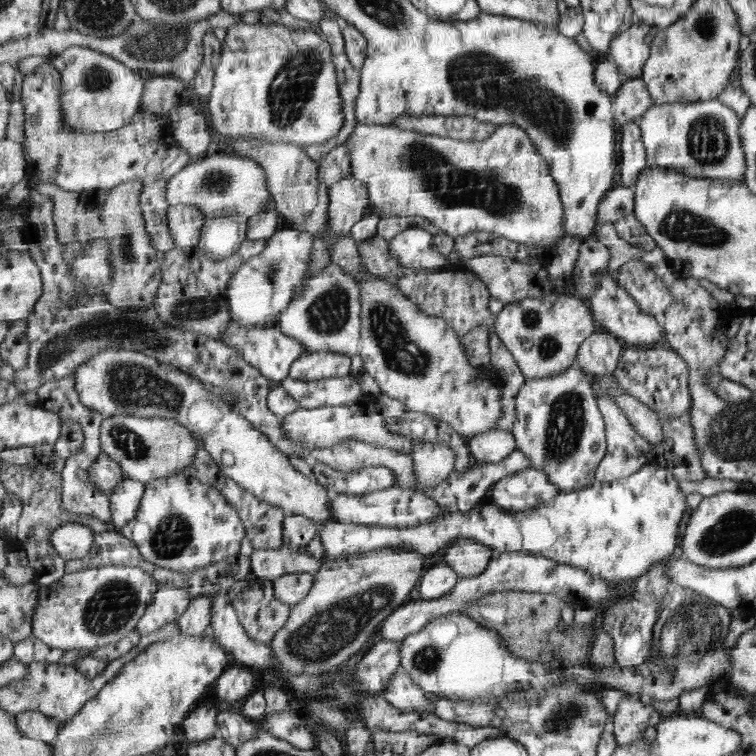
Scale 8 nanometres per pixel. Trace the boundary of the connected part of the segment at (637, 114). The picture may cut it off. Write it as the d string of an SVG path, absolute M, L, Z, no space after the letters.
M642 79L625 80L624 86L615 95L617 124L620 128L629 121L641 120L653 106L653 96Z

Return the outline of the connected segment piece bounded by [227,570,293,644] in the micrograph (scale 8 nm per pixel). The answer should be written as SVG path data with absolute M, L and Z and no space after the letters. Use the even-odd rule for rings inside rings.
M252 570L245 579L238 580L228 591L231 604L244 625L249 638L257 642L270 644L292 615L292 605L281 602L276 597L274 582L267 577L257 576Z

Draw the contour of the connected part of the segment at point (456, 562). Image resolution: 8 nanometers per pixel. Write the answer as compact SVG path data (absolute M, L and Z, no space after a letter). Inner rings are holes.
M460 538L446 550L444 560L462 577L481 575L492 562L492 547L473 539Z

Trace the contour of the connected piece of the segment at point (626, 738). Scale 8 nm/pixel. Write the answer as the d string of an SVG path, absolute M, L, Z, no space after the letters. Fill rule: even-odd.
M629 696L621 702L611 723L618 746L629 746L638 742L649 726L655 728L664 720L661 716L653 706L639 701L637 696Z

